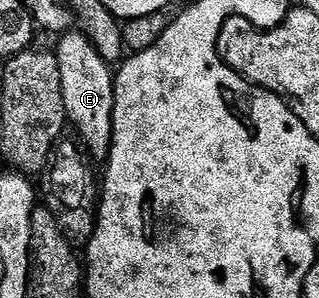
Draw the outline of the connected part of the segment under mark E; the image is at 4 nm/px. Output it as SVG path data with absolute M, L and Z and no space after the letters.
M68 30L63 33L60 45L54 48L56 61L58 62L58 74L60 75L60 89L62 90L62 102L64 114L69 125L76 127L75 135L79 143L83 145L94 159L100 162L107 161L108 152L112 149L112 123L114 122L114 102L116 101L116 82L113 69L108 69L109 62L100 54L95 44L83 31Z

